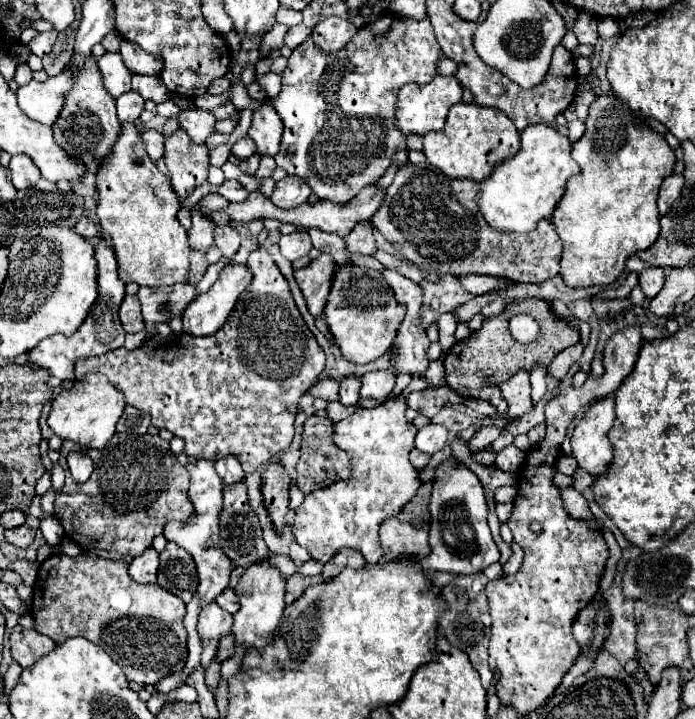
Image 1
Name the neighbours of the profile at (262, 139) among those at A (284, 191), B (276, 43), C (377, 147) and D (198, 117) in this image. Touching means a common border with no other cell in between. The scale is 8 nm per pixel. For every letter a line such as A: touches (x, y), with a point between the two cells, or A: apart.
A: apart
B: apart
C: touches (282, 125)
D: apart

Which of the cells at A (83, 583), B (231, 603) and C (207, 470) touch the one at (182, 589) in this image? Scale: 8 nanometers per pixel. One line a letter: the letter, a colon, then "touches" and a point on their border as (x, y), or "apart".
A: touches (170, 592)
B: apart
C: touches (194, 565)

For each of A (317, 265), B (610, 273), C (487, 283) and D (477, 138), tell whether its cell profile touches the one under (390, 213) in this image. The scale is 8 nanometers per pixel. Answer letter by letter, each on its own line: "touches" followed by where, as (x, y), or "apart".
A: apart
B: touches (562, 243)
C: touches (486, 275)
D: touches (448, 175)

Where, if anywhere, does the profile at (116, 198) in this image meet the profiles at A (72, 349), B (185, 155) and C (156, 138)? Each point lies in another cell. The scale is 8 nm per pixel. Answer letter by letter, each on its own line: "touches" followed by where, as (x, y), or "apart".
A: touches (115, 259)
B: touches (172, 188)
C: touches (145, 149)

